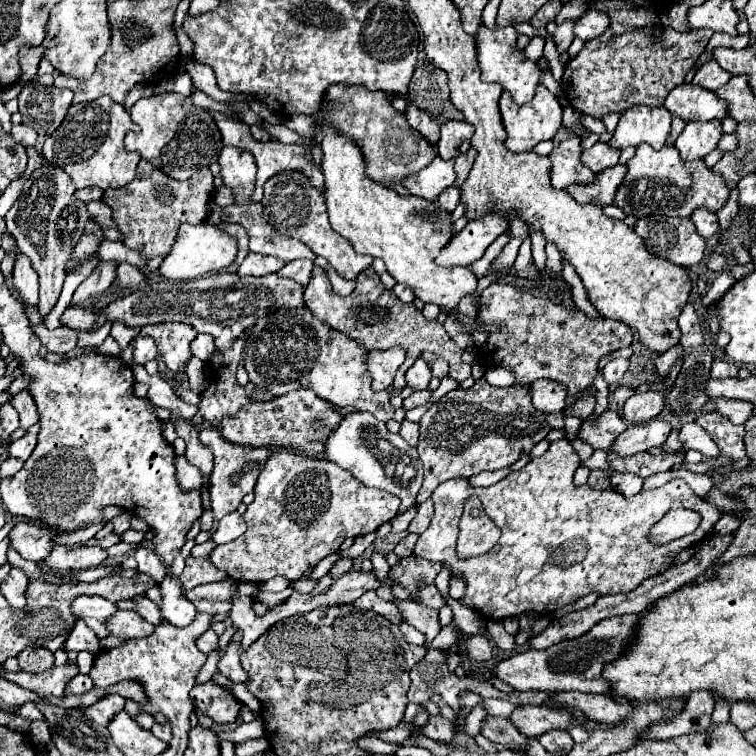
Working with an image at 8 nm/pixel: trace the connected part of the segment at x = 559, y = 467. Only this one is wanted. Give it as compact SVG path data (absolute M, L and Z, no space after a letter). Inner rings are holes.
M560 439L560 441L550 443L548 451L546 451L542 457L532 459L532 461L530 461L528 465L524 465L520 471L512 471L510 475L506 475L506 477L504 477L502 481L498 481L496 485L490 485L490 487L472 487L472 485L468 485L466 479L450 479L450 481L446 481L446 483L440 483L440 485L436 487L436 491L432 493L432 501L434 501L436 513L434 513L434 517L432 517L430 527L418 537L414 555L420 555L420 557L424 557L424 559L428 559L428 561L442 561L442 563L446 563L446 565L450 567L452 577L458 577L458 579L462 579L462 581L466 583L466 593L464 593L464 597L462 597L458 603L462 603L462 605L468 607L468 609L478 611L478 613L484 615L486 619L506 619L506 617L512 617L512 615L522 615L522 613L532 611L532 609L534 609L536 613L554 613L556 609L560 609L560 607L564 607L564 605L570 605L570 603L574 603L576 599L580 599L580 597L584 597L584 595L588 595L588 593L592 593L592 591L598 591L600 595L606 595L606 593L630 593L632 589L636 589L636 587L638 587L644 579L648 579L650 575L656 575L656 573L664 571L666 565L670 565L670 563L668 563L668 561L670 561L670 559L668 559L670 553L678 553L680 549L686 549L686 547L690 547L690 545L694 545L694 543L700 543L700 541L710 533L710 529L714 527L714 523L716 523L716 521L720 519L720 515L722 515L720 509L716 509L714 505L708 505L708 501L704 501L702 497L698 497L698 495L686 485L684 479L672 479L672 481L668 481L666 485L662 485L662 487L658 487L658 489L640 491L640 493L636 493L636 495L632 495L632 497L624 497L622 493L614 491L612 487L608 487L608 489L604 489L604 491L592 489L590 485L576 487L576 485L572 483L572 475L574 475L574 471L578 469L578 465L580 465L580 459L578 459L578 453L574 451L572 443L566 441L566 439ZM468 495L478 495L478 497L480 497L486 515L488 515L488 517L502 529L502 537L500 537L500 541L498 541L488 553L484 553L484 555L476 555L476 557L472 557L472 559L464 559L464 561L460 561L460 559L456 557L456 539L458 539L458 531L460 531L460 529L458 529L458 523L460 523L462 509L464 509L464 501L466 501ZM674 507L686 507L686 509L700 511L702 521L700 521L698 529L696 529L694 533L682 537L682 539L676 539L676 541L668 543L668 545L652 545L652 543L648 541L648 537L650 537L650 529L652 529L652 527L654 527L654 525L656 525L668 511L670 511L670 509L674 509Z

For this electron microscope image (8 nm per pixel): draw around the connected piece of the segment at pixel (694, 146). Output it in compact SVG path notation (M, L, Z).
M712 119L706 123L690 121L690 123L686 123L680 137L676 139L674 147L680 151L684 161L702 159L710 151L716 149L720 135L722 135L722 125L718 119Z

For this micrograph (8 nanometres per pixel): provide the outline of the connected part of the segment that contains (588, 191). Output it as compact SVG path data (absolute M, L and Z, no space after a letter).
M624 165L608 167L606 171L596 173L596 179L592 183L578 183L572 187L566 187L566 191L578 201L578 203L596 203L596 205L612 205L614 191L618 189L618 183L622 183L626 175Z

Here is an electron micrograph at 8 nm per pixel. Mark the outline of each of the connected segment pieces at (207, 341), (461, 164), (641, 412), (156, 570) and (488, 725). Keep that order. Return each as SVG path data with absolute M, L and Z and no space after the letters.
M204 333L196 335L196 339L190 343L190 349L192 349L192 353L194 353L198 359L208 361L210 355L214 353L214 349L216 349L216 347L214 347L214 337L204 335Z
M470 147L466 153L462 153L462 155L456 159L456 171L458 171L458 183L456 183L456 187L460 187L460 183L466 179L468 171L470 171L470 167L472 167L472 163L474 163L474 159L476 159L474 147Z
M646 391L646 393L638 393L632 395L624 409L622 409L622 417L630 423L630 425L640 425L650 421L652 417L656 417L664 407L664 393L654 393L654 391Z
M140 543L140 545L134 547L134 557L136 557L136 561L138 561L138 571L150 575L152 579L158 579L158 583L160 583L160 581L164 579L164 575L168 573L166 565L158 559L158 555L156 555L152 549L150 549L148 545L144 545L144 543Z
M488 717L482 725L482 735L486 739L490 739L492 743L500 743L500 745L518 745L518 747L528 747L530 745L530 737L524 737L518 729L512 727L514 723L510 723L508 719L502 717Z

